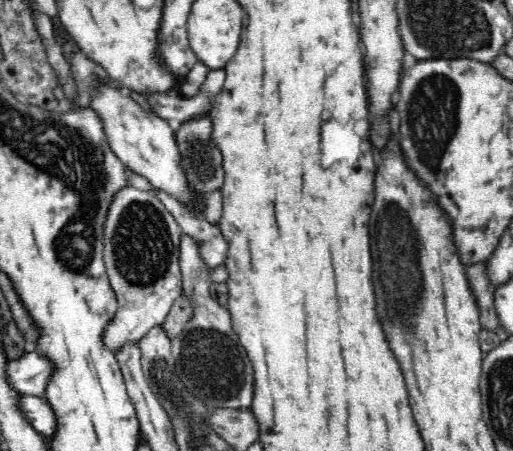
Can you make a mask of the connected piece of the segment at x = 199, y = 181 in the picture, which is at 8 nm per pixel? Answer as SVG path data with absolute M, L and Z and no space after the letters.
M207 110L195 118L189 118L185 122L176 123L173 126L173 138L177 141L177 149L181 153L179 165L183 169L183 175L187 179L187 185L193 191L193 204L181 202L183 207L193 215L202 217L206 210L206 200L212 192L222 190L225 180L225 169L223 166L223 155L213 138L213 110Z

